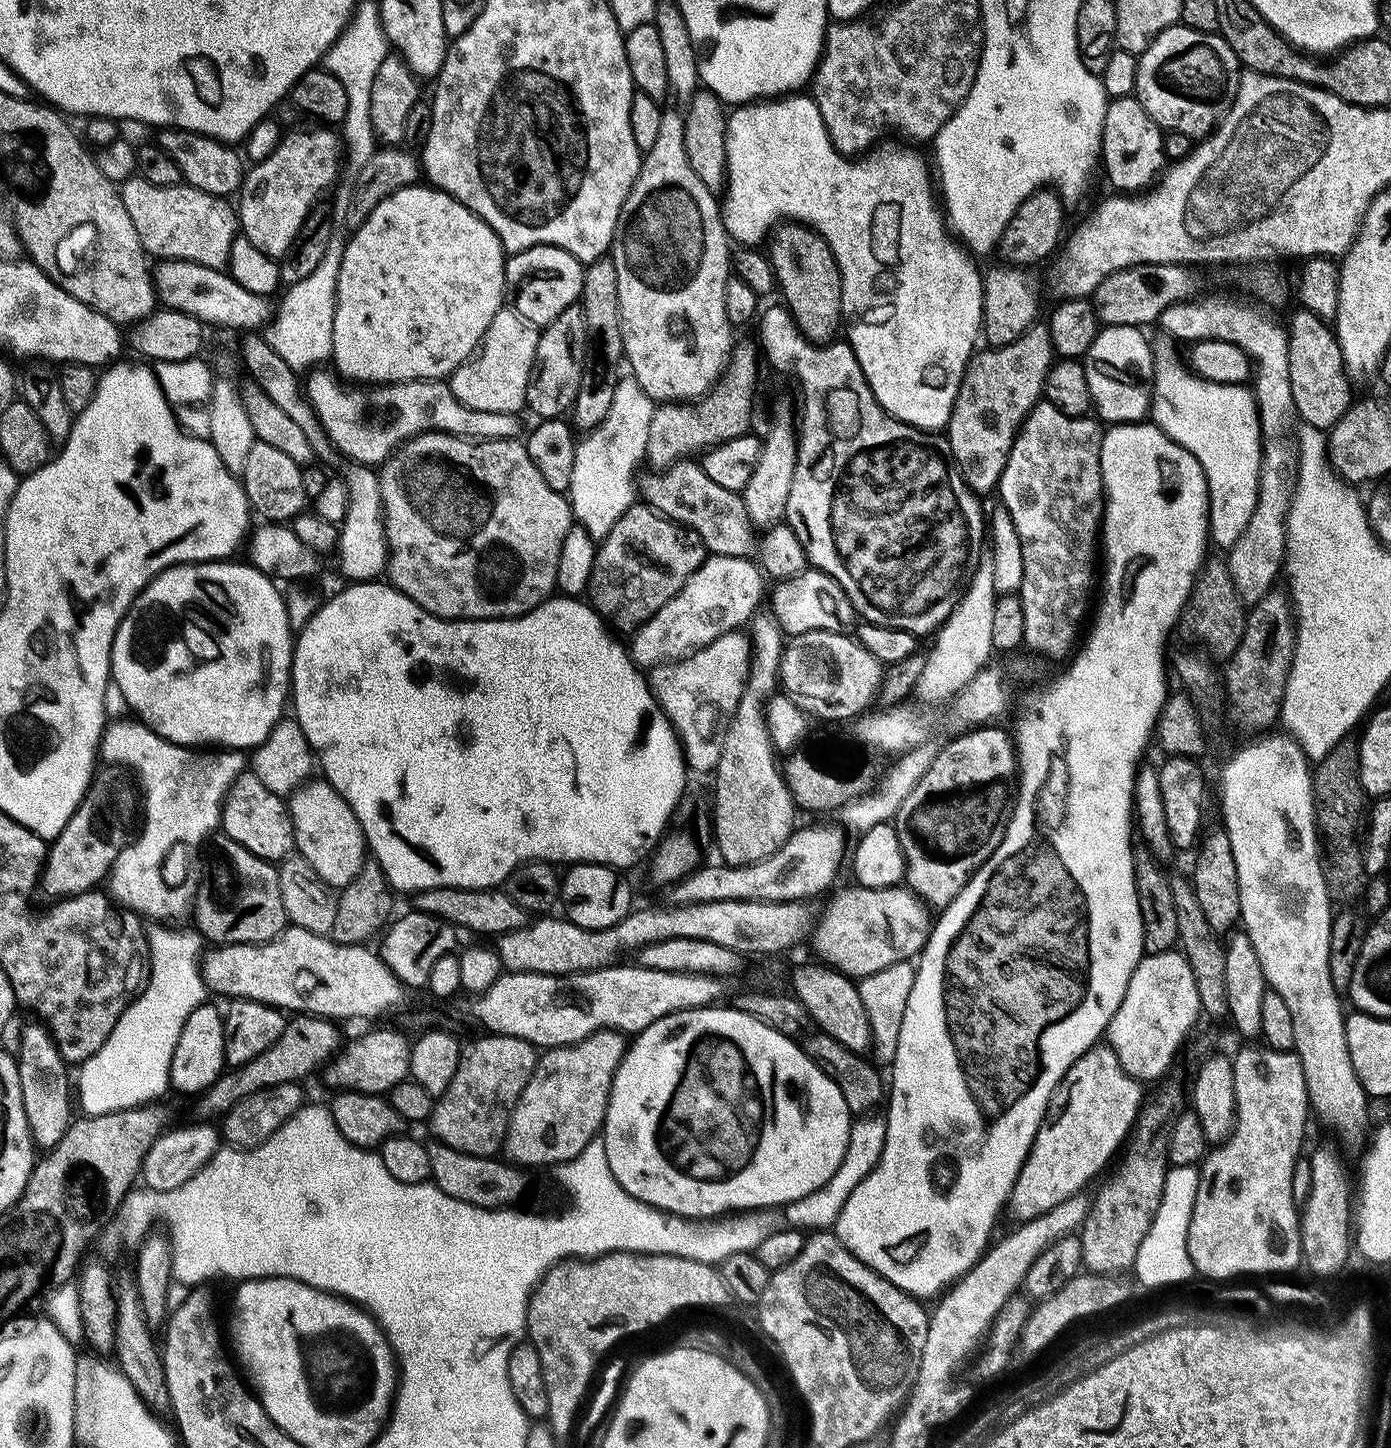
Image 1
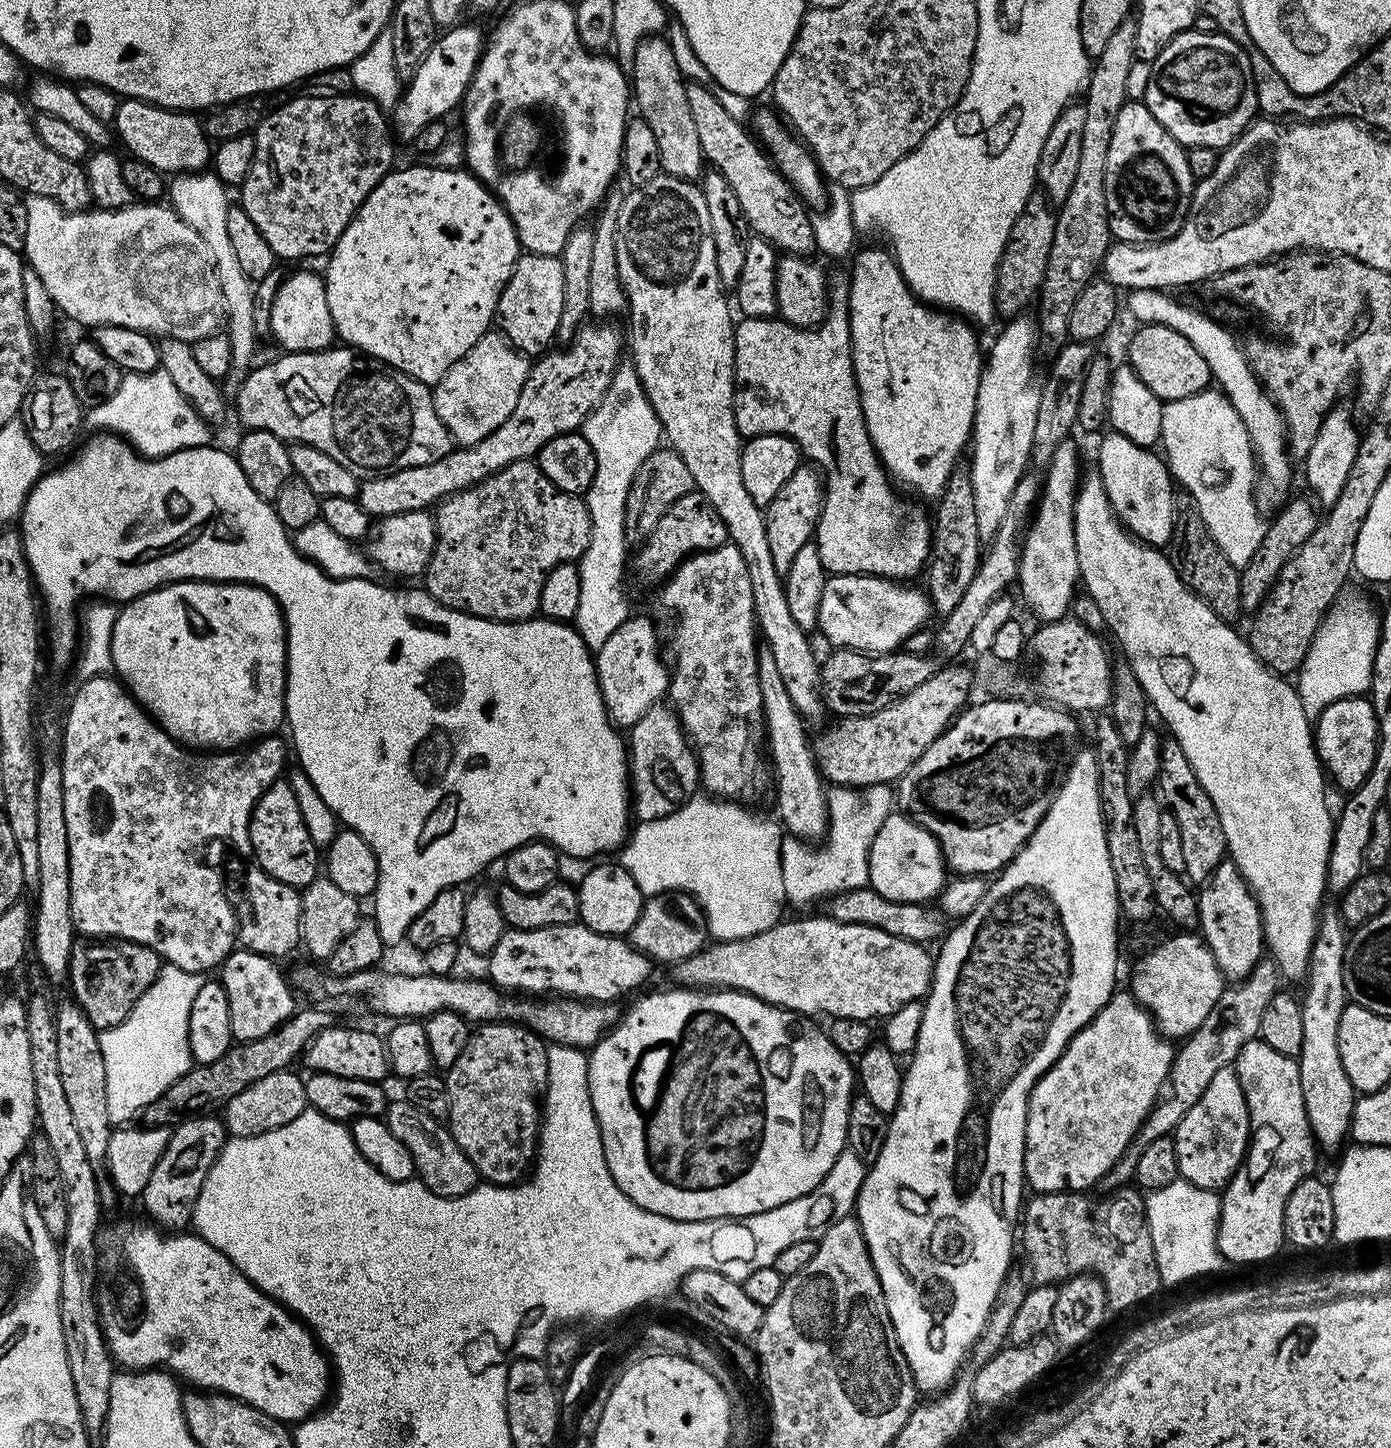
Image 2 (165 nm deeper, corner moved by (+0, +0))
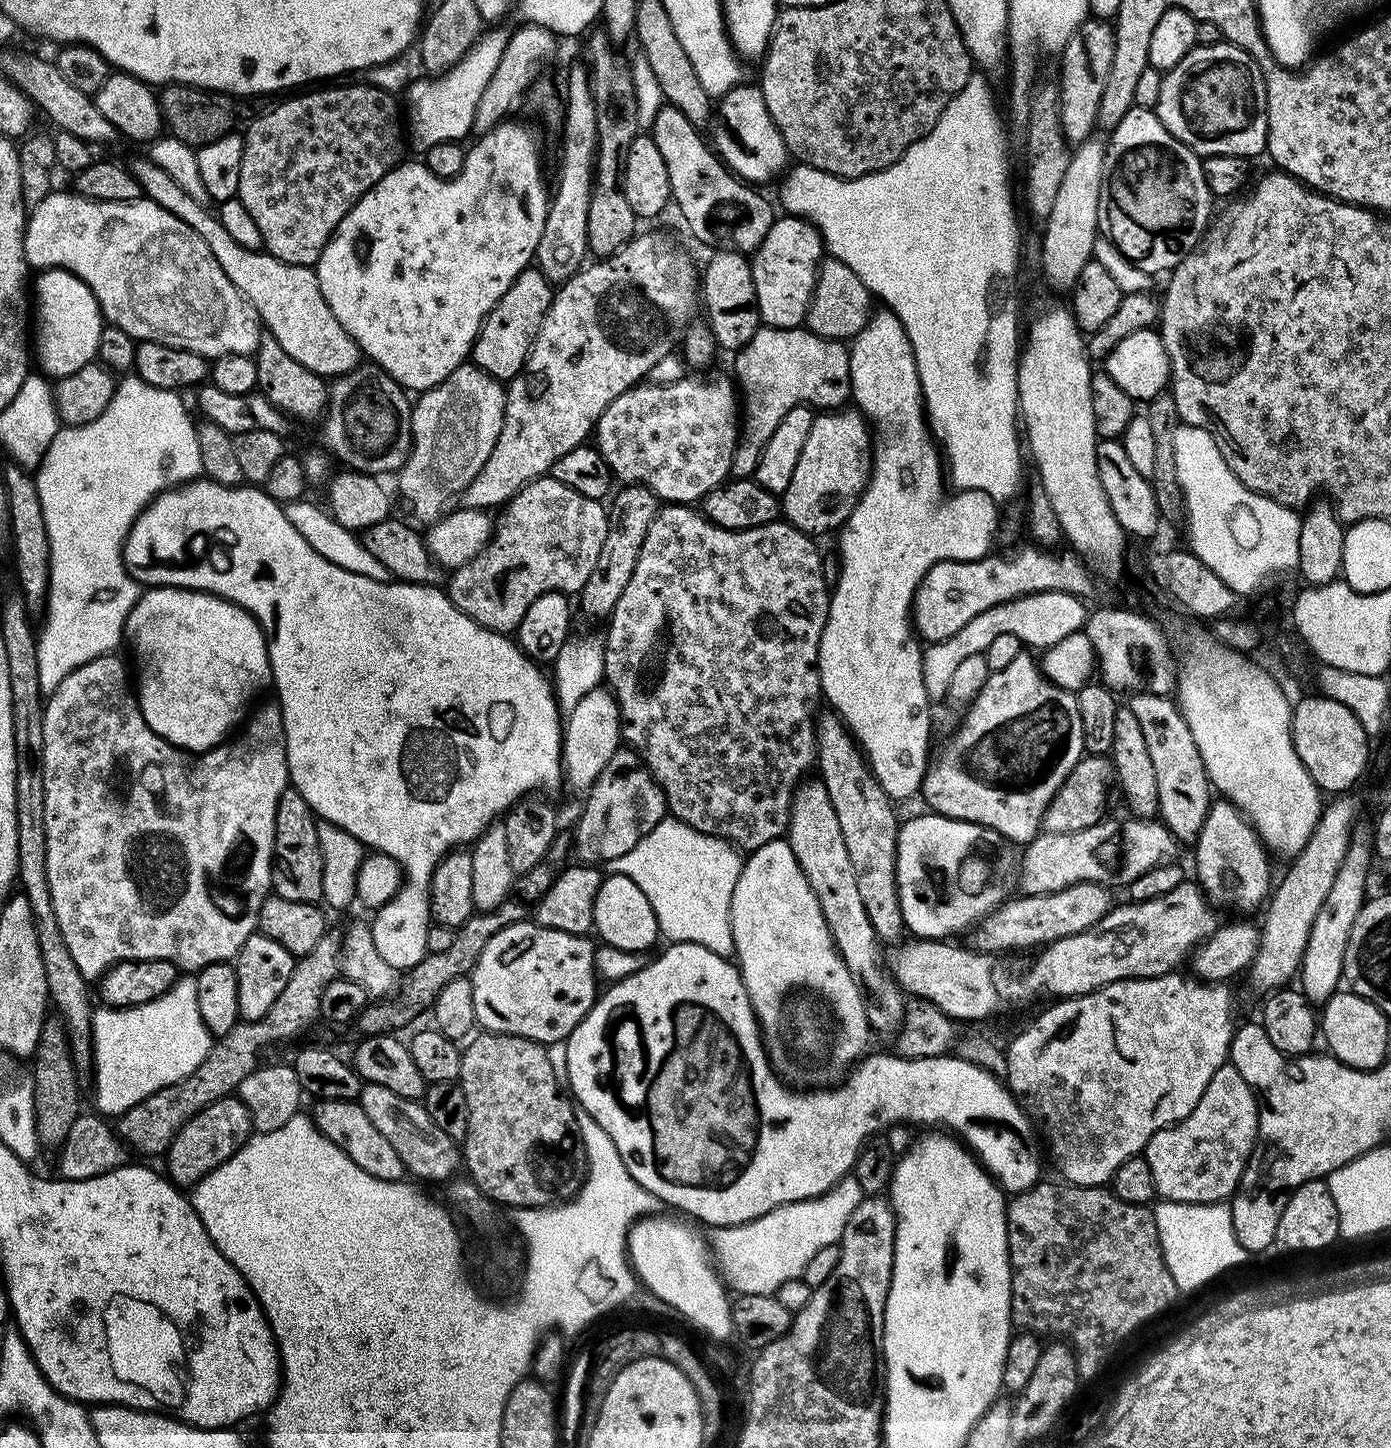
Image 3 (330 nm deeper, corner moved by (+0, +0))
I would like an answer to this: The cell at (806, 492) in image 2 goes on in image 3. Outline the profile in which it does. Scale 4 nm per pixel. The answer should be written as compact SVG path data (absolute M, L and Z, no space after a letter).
M824 410L813 419L798 467L782 497L783 519L813 538L844 527L872 477L874 436L869 421L859 410L844 411L848 410Z

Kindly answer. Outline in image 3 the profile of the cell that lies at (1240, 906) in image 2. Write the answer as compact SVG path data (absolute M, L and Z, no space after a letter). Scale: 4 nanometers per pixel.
M1220 798L1213 803L1210 814L1206 814L1206 822L1200 831L1200 837L1194 841L1196 848L1196 876L1201 891L1213 905L1225 904L1228 908L1237 908L1240 912L1252 912L1269 899L1274 888L1272 868L1268 865L1270 853L1264 846L1260 835L1252 827L1252 821L1231 801Z

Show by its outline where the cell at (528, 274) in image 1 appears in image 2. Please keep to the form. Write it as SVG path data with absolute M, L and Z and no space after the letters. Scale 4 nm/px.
M537 252L520 255L496 307L495 319L498 321L499 331L503 332L518 351L529 358L536 358L549 347L548 343L556 340L558 318L562 318L560 257L543 256Z

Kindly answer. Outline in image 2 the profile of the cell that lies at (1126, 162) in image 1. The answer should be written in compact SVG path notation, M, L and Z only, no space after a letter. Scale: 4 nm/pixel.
M1129 100L1122 106L1122 110L1118 110L1118 118L1114 122L1114 135L1110 138L1110 151L1106 157L1106 210L1108 211L1108 221L1110 222L1110 230L1113 237L1117 241L1126 244L1162 244L1165 240L1174 238L1174 234L1180 231L1180 227L1184 225L1188 218L1188 210L1192 206L1192 190L1194 181L1192 171L1190 170L1190 162L1188 154L1183 144L1179 144L1165 128L1160 125L1158 118L1154 118L1154 114L1150 114L1150 110L1138 100Z

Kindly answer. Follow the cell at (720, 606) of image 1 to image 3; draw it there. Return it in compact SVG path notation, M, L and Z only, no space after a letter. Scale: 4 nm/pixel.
M607 687L590 690L578 706L566 716L564 750L562 753L562 776L574 791L587 794L594 786L598 774L606 770L606 762L622 747L620 707Z

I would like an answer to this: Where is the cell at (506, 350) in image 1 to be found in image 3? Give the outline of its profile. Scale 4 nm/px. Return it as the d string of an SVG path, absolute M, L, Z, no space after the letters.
M471 362L459 364L441 384L415 397L412 449L400 468L398 479L400 492L412 511L411 519L417 525L435 524L463 497L466 486L470 486L478 470L486 466L498 434L502 434L505 410L505 385Z

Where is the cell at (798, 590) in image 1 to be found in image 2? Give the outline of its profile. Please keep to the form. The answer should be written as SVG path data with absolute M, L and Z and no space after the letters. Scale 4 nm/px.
M843 574L829 575L822 586L822 598L818 602L818 614L816 615L818 632L821 632L832 643L832 646L835 646L837 649L850 648L853 652L866 652L869 654L883 654L897 651L901 646L907 645L908 640L914 633L921 631L925 627L924 623L928 620L928 612L930 616L930 601L927 595L921 589L919 592L916 588L908 587L912 586L905 586L903 583L894 580L886 580L883 576L869 576L867 574L857 574L854 576L846 576Z

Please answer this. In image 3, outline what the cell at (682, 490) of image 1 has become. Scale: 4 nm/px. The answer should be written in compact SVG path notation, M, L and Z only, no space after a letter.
M668 504L661 507L656 513L654 522L650 526L650 530L646 530L646 542L642 542L640 553L638 554L638 566L634 566L634 574L630 578L630 582L626 585L626 590L622 590L622 598L618 598L618 602L614 606L608 624L608 636L603 637L605 644L605 672L604 680L607 687L615 696L618 706L620 707L620 723L622 725L622 740L627 747L631 748L637 756L640 757L645 768L652 774L652 779L657 780L660 789L664 792L664 797L668 803L668 812L675 819L681 820L683 824L689 824L694 830L698 830L707 836L716 836L719 840L726 840L729 844L737 849L755 850L766 846L772 840L779 840L788 831L788 819L792 813L792 799L796 793L796 789L800 787L802 781L809 775L808 771L813 771L816 759L816 721L818 719L816 708L816 699L821 699L820 691L820 669L816 667L818 662L818 650L820 649L820 639L822 638L822 630L828 621L828 602L830 599L830 581L824 577L825 557L820 557L820 552L816 549L817 541L813 537L807 536L805 532L800 532L794 525L787 522L777 522L775 524L767 524L766 526L758 526L757 528L743 528L742 530L730 530L724 528L720 524L715 524L704 515L703 511L697 510L692 506L682 504Z

